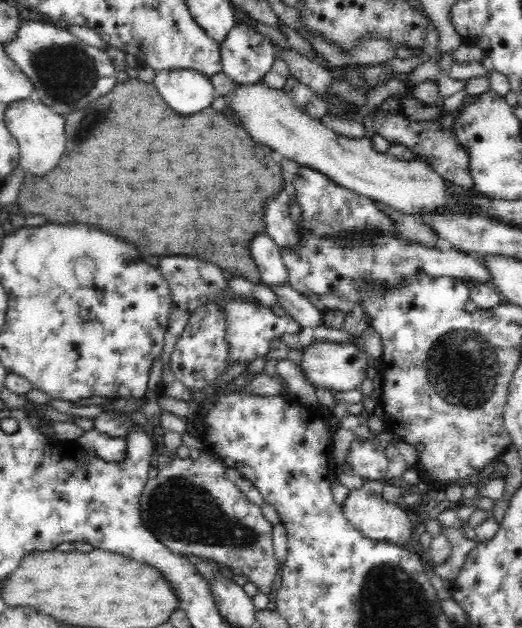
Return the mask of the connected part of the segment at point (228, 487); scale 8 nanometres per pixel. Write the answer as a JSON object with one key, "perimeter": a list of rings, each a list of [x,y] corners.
{"perimeter":[[[160,447],[158,475],[150,478],[140,496],[140,519],[144,527],[158,538],[162,546],[175,555],[194,561],[211,561],[228,567],[236,576],[246,576],[263,594],[269,595],[277,575],[277,559],[272,542],[272,526],[262,516],[260,507],[250,502],[234,483],[224,476],[225,465],[219,458],[205,451],[199,459],[170,459],[170,454]]]}

